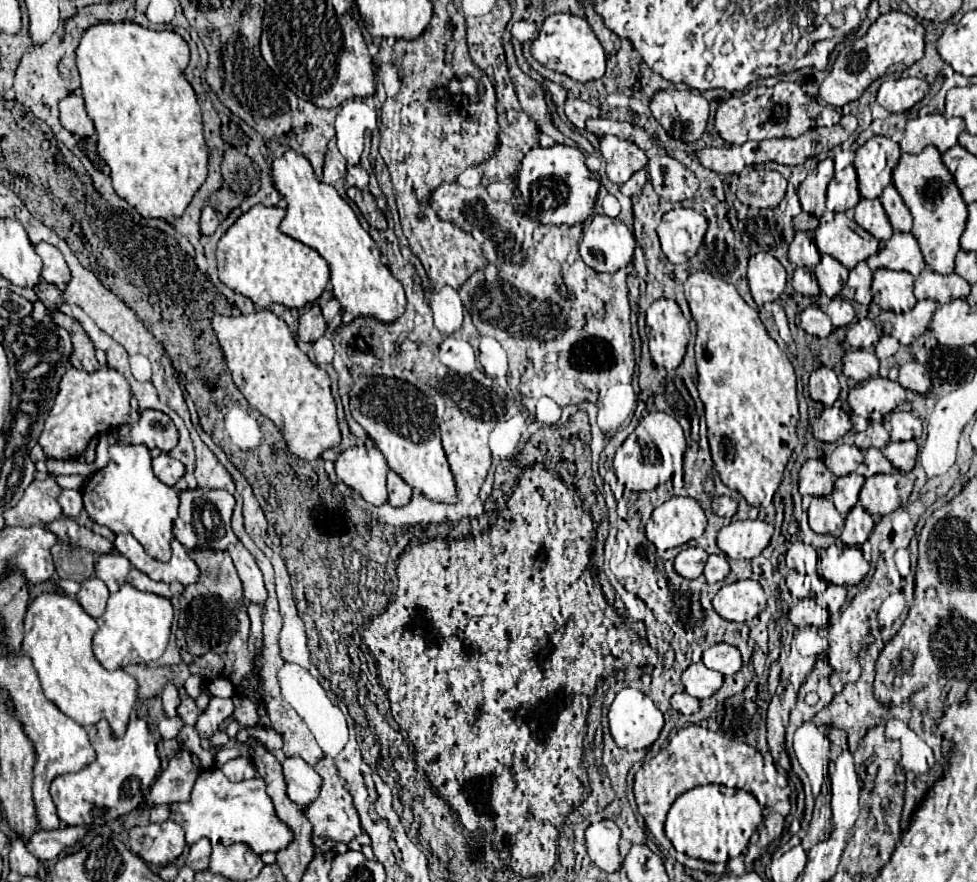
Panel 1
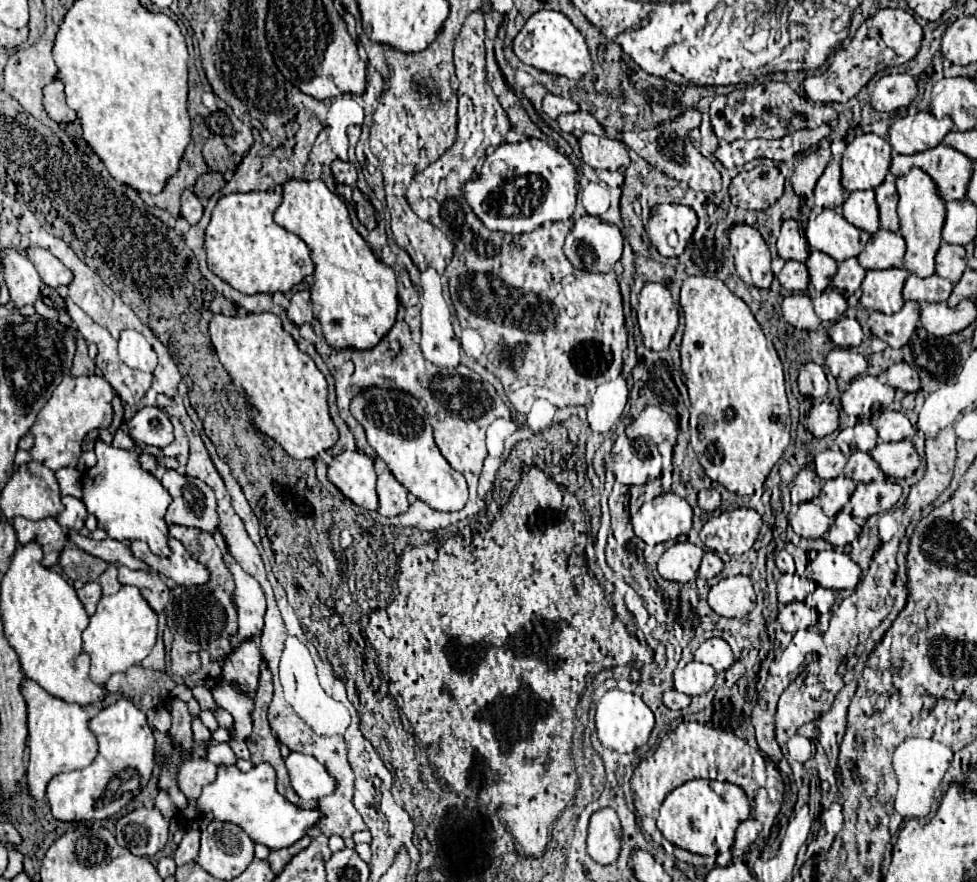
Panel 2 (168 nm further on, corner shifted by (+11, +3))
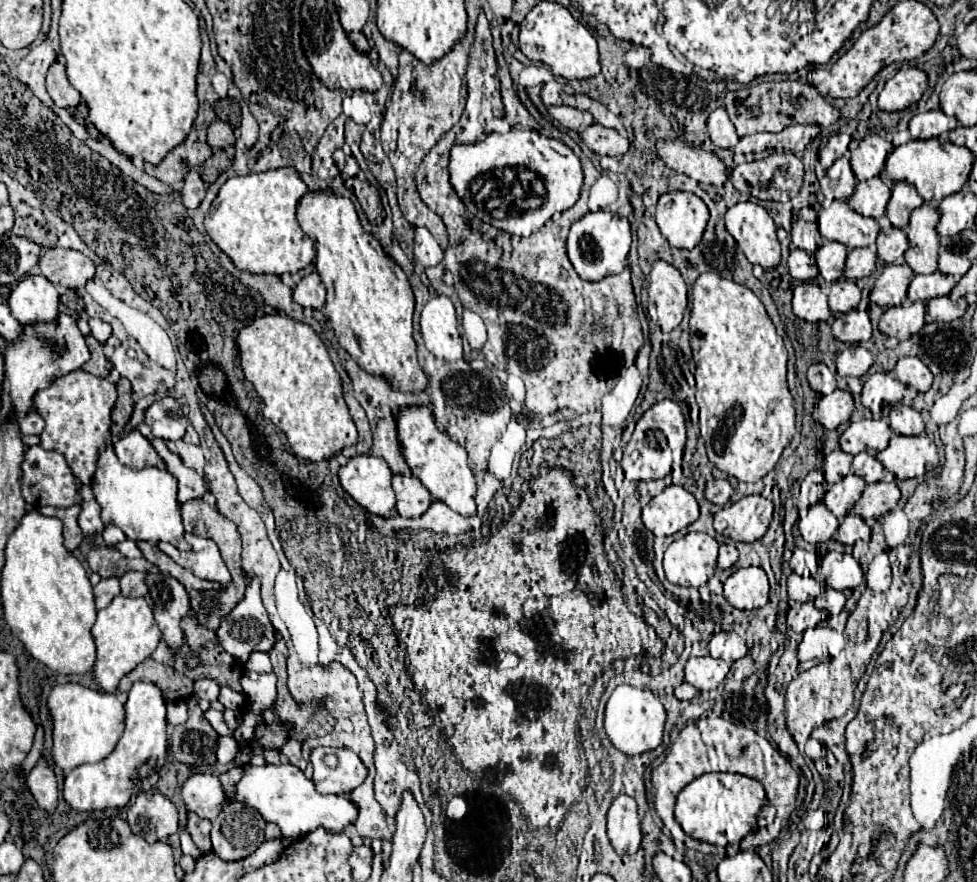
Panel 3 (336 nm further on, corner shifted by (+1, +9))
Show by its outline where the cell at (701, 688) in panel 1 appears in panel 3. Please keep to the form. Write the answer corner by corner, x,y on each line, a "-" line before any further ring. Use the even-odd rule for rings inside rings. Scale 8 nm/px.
710,656
690,658
686,662
686,682
696,686
698,690
714,690
726,678
730,666
724,660
714,660

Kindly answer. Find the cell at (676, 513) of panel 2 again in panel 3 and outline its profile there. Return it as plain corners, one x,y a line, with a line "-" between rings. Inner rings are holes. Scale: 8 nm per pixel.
668,486
642,508
642,520
654,536
670,536
698,520
696,498
682,486

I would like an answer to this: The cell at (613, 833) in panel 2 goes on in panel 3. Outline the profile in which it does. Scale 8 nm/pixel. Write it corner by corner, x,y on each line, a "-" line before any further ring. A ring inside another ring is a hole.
622,794
608,810
608,836
618,854
636,854
642,832
638,818
638,804
634,798

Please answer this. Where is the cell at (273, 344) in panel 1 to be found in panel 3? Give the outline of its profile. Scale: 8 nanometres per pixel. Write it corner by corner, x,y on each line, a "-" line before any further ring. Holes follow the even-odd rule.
286,314
262,316
254,320
254,324
248,324
246,328
242,328
242,332
238,332
238,348
244,374
254,384
258,396
264,402
262,410
264,418
272,420
274,426
286,434
292,452
298,458
320,462
338,454
346,446
358,444
358,432
344,402
342,380
328,356
324,342
320,340
320,336
314,332
312,326
296,322

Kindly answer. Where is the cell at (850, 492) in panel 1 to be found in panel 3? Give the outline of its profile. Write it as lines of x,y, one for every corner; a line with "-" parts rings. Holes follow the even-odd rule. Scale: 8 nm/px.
848,474
846,478
842,478
838,484
834,484
826,496
824,496
824,504
826,508
838,518
842,520
852,508
854,504
858,502
858,498
862,496
864,492
864,486
866,482
860,478
860,476
854,476
854,474

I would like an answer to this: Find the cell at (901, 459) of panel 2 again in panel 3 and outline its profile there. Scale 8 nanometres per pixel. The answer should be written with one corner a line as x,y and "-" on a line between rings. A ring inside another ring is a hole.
926,434
892,436
886,450
876,456
900,480
920,478
938,466
938,452

